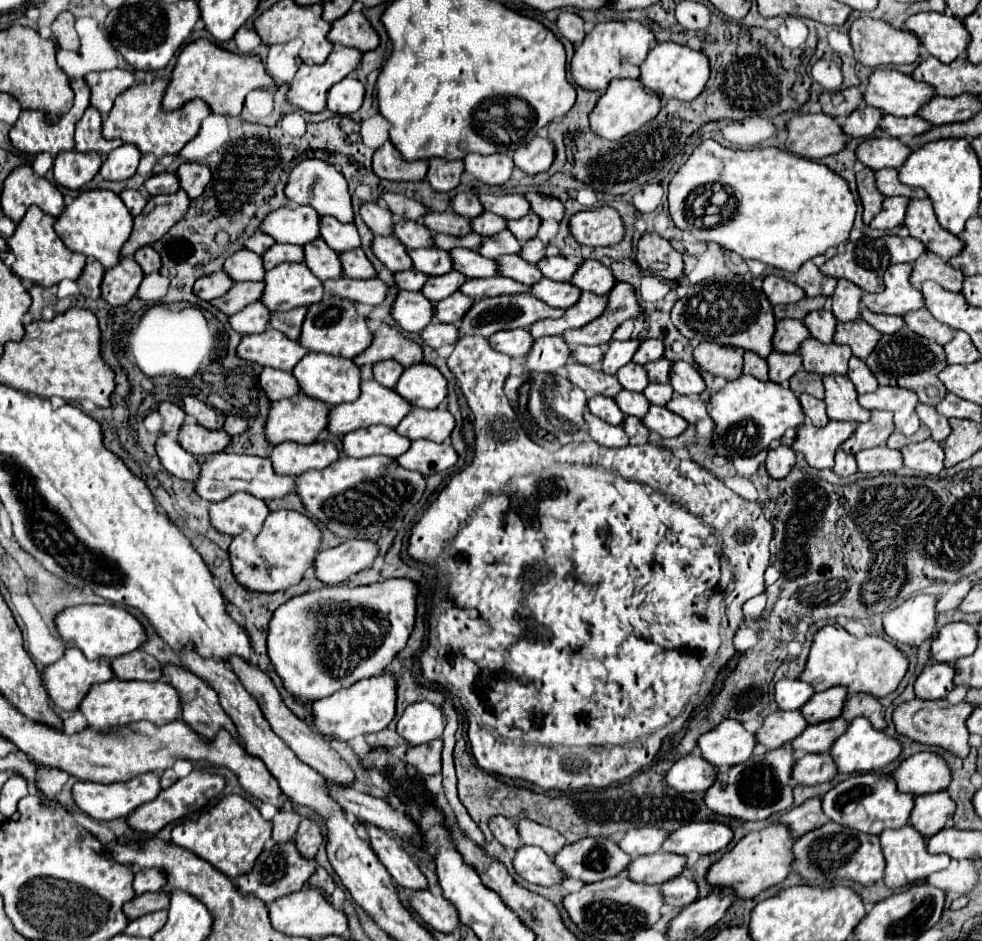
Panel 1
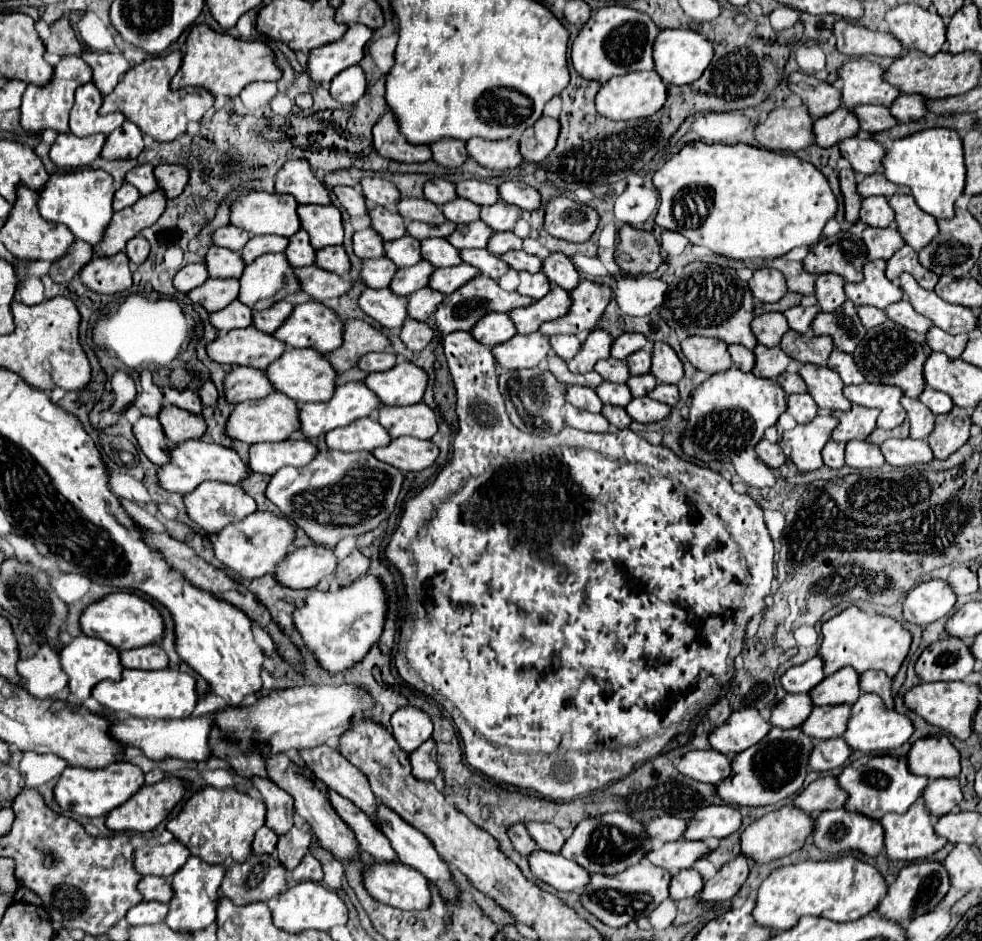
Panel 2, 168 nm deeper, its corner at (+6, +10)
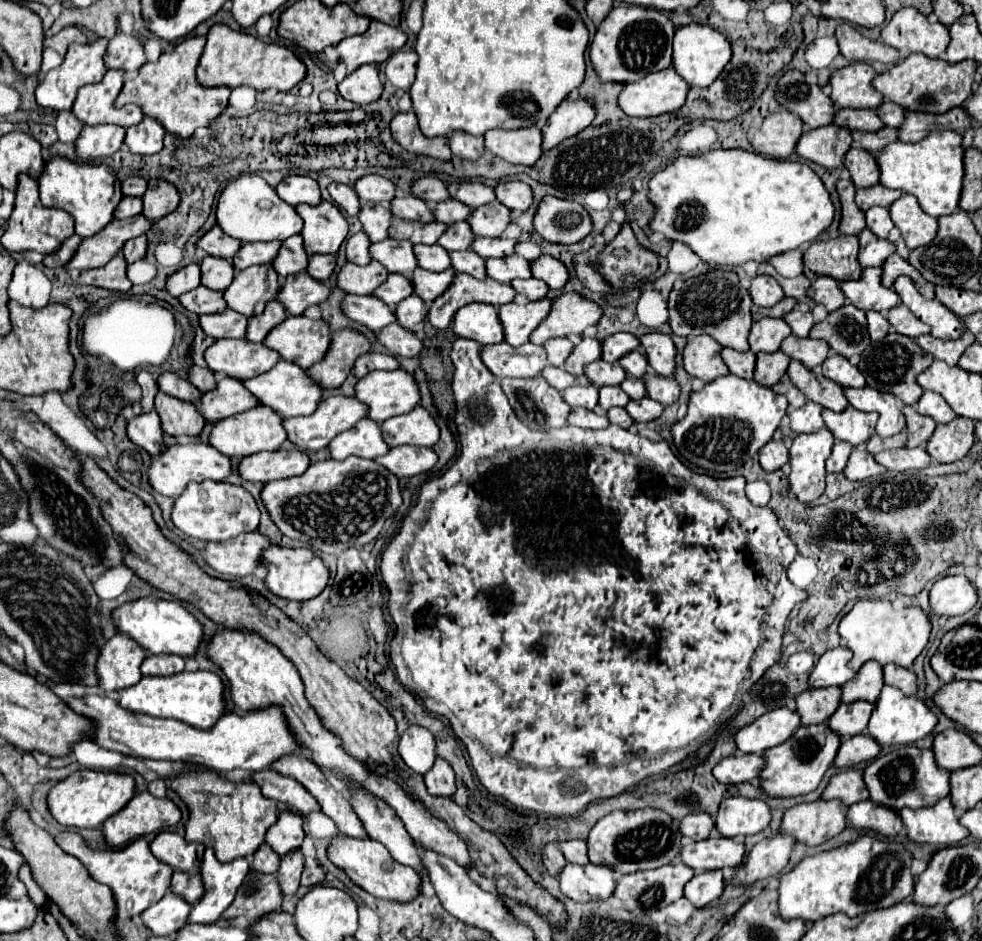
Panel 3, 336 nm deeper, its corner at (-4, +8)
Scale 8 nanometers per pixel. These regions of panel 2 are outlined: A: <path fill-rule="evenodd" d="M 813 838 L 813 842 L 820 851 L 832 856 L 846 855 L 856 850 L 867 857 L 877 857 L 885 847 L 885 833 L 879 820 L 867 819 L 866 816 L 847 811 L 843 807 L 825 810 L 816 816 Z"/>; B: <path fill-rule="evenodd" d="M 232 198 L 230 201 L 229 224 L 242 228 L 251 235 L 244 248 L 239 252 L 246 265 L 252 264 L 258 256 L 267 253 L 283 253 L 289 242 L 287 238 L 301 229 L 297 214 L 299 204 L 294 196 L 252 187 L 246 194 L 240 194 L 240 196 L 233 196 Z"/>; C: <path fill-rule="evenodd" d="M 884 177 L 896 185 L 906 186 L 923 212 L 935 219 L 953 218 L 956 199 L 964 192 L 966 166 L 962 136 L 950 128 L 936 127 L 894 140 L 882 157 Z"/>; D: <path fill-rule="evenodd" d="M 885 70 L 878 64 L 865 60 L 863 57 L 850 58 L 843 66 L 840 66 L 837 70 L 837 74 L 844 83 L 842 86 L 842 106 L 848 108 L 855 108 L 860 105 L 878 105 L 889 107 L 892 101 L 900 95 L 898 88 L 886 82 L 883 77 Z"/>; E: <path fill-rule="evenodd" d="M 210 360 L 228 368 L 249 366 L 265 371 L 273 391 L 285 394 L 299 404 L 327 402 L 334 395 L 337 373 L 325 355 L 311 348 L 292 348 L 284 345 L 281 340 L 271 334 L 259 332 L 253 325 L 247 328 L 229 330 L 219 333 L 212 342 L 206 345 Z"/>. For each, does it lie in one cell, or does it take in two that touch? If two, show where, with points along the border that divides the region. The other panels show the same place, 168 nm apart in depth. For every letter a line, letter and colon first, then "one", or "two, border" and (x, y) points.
A: one
B: two, border (251, 235), (274, 234), (286, 238)
C: one
D: one
E: two, border (286, 346), (281, 354), (265, 370)

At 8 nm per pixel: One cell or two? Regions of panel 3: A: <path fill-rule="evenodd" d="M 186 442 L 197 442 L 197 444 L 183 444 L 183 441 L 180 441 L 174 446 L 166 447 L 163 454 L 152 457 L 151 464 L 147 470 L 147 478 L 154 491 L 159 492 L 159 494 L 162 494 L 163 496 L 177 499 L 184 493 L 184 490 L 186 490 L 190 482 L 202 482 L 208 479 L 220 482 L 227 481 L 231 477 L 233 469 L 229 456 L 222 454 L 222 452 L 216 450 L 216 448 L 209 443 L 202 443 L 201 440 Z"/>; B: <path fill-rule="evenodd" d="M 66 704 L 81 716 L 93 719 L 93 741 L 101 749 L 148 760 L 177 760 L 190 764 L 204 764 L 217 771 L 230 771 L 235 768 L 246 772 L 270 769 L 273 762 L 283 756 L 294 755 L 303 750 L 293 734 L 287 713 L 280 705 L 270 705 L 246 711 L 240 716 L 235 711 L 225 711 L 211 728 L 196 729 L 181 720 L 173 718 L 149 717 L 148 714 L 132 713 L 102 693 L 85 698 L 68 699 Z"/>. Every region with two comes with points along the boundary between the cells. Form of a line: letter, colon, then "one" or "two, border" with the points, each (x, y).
A: one
B: one

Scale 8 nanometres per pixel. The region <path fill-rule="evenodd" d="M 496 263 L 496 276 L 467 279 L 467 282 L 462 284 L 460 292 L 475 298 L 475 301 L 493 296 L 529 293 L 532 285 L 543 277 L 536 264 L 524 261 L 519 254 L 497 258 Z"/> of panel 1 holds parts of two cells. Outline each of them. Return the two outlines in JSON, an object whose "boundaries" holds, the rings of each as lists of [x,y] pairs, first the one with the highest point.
{"boundaries":[[[[519,254],[497,258],[496,263],[499,275],[512,278],[513,281],[522,282],[522,284],[531,287],[543,277],[536,264],[524,261],[524,258],[521,258]]],[[[499,274],[488,278],[467,279],[467,282],[464,282],[460,288],[461,293],[475,298],[475,301],[493,296],[529,293],[529,290],[531,290],[531,286]]]]}

